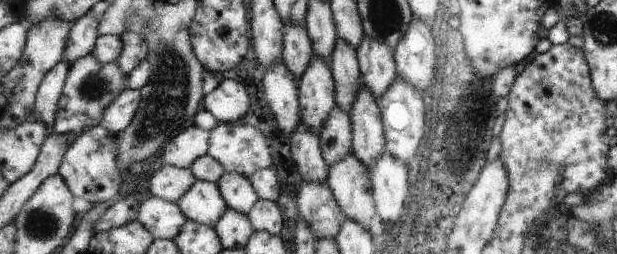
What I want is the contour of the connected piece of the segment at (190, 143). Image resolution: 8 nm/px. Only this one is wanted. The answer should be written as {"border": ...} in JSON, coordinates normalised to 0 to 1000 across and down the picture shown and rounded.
{"border":[[[318,488],[301,500],[271,563],[263,606],[266,646],[293,665],[308,661],[314,630],[337,602],[342,535],[342,516],[332,516]]]}

